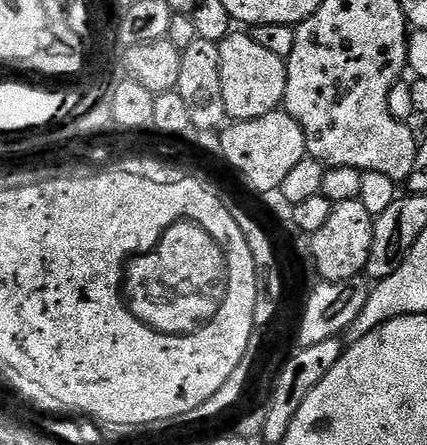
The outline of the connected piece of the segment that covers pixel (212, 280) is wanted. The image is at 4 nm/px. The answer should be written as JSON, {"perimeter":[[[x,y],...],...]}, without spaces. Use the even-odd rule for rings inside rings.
{"perimeter":[[[179,220],[162,235],[158,245],[145,254],[139,254],[124,269],[124,299],[127,308],[140,322],[152,330],[173,336],[191,336],[209,324],[221,305],[227,301],[223,284],[226,276],[226,256],[211,234],[202,229],[201,223]]]}

